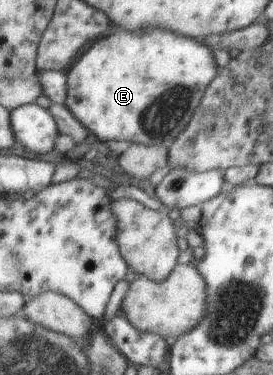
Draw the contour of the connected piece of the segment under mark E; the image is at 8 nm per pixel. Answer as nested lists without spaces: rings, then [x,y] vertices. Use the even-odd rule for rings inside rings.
[[[116,29],[107,37],[103,37],[98,42],[98,45],[94,45],[94,48],[90,50],[86,55],[79,57],[78,64],[68,71],[68,97],[65,103],[71,114],[89,131],[89,133],[95,134],[102,142],[110,140],[126,140],[131,141],[133,144],[142,144],[147,146],[166,146],[168,149],[178,137],[185,131],[187,125],[194,118],[194,114],[197,112],[201,104],[201,97],[205,89],[208,89],[213,82],[213,77],[217,73],[217,63],[215,63],[215,57],[211,53],[209,47],[205,47],[203,41],[195,40],[177,34],[176,32],[167,29],[149,29],[149,31],[123,31],[122,29]]]

